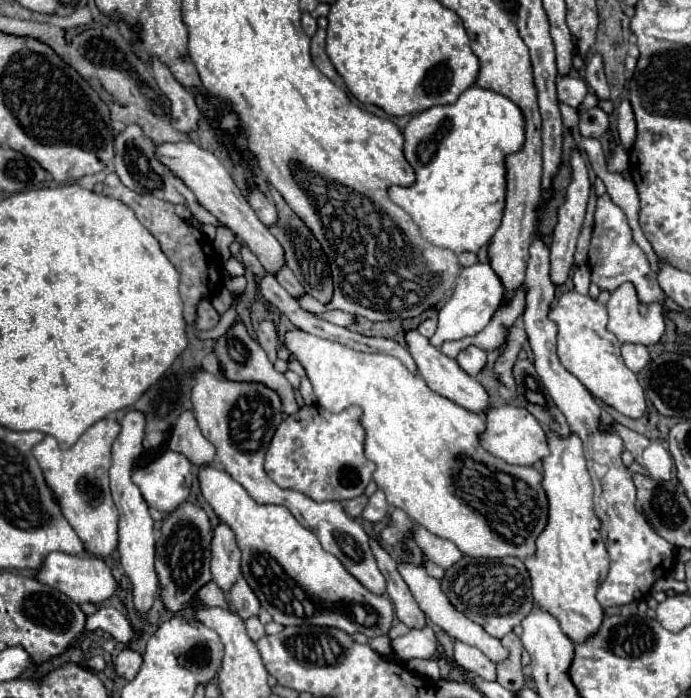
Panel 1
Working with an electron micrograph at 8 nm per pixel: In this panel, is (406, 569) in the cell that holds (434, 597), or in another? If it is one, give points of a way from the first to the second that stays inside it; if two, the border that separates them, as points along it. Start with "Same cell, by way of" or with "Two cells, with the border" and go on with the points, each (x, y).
Same cell, by way of (417, 587)

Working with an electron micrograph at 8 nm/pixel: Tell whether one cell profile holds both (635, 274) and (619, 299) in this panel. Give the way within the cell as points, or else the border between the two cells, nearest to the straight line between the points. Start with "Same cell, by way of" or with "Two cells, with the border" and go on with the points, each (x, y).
Two cells, with the border (610, 293), (614, 292), (622, 284), (630, 283), (634, 285), (640, 304), (661, 304), (664, 306)

